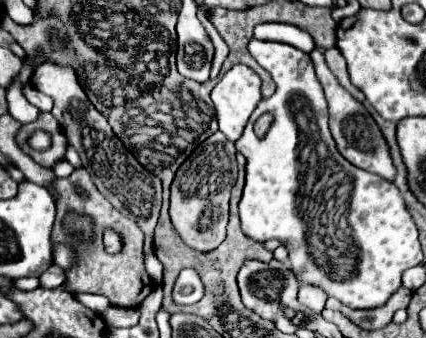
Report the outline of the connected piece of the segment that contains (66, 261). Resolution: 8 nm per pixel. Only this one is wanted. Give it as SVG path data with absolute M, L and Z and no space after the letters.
M58 244L58 250L54 254L54 264L58 264L60 268L72 268L74 266L74 250L68 246Z

